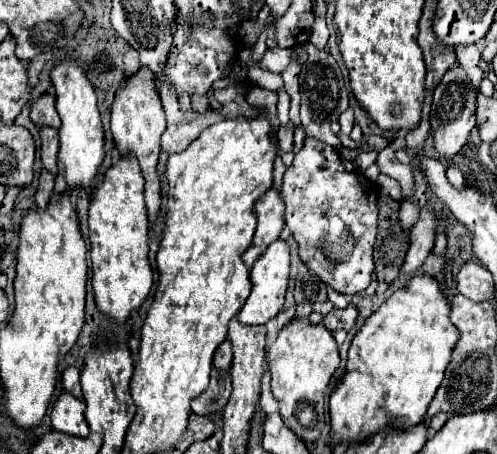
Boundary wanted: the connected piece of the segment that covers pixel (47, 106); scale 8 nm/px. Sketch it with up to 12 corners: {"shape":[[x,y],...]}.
{"shape":[[43,94],[31,106],[31,120],[39,126],[59,128],[55,94]]}

